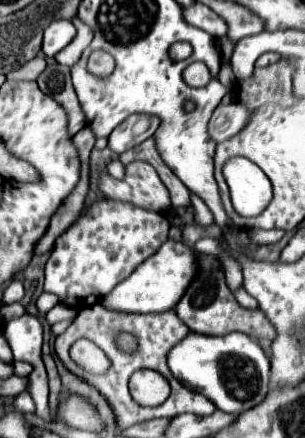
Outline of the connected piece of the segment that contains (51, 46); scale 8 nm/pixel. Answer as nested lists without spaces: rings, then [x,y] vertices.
[[[55,20],[43,32],[43,52],[45,56],[55,56],[75,38],[75,26],[69,20]]]

